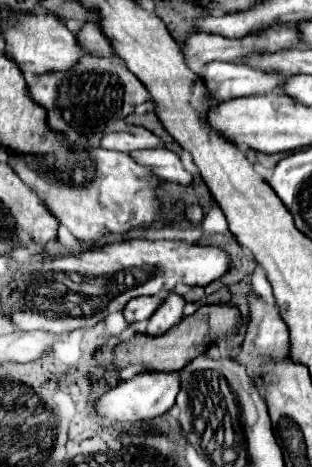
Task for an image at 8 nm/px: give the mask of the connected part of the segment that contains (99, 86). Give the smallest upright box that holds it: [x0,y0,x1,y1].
[28,54,150,144]

